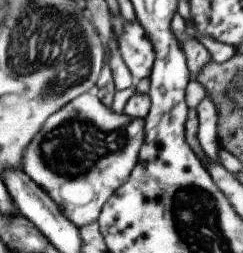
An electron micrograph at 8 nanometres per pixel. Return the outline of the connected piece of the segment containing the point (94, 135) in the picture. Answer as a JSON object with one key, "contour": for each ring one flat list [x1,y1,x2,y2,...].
{"contour":[[88,91,45,119,39,132,35,133,23,151,20,170,57,205,70,223,81,228,96,222,107,199,127,180,137,163,143,139,144,119,130,119,123,113,117,115,104,107,94,92]]}

